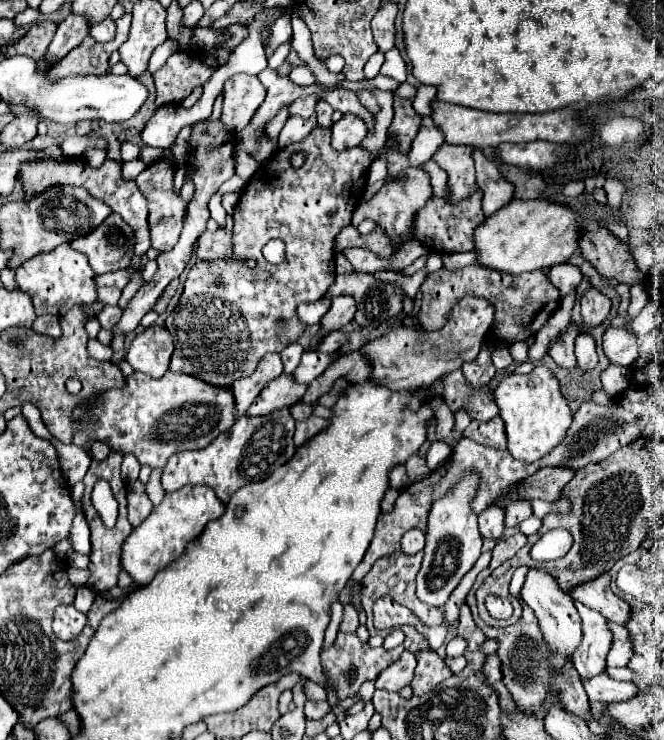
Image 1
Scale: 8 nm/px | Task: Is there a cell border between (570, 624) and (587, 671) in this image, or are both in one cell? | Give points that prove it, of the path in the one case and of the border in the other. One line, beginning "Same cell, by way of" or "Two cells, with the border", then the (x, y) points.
Two cells, with the border (572, 659), (573, 653), (581, 644), (583, 636), (582, 621), (580, 615), (578, 614), (577, 608), (575, 607), (574, 601)

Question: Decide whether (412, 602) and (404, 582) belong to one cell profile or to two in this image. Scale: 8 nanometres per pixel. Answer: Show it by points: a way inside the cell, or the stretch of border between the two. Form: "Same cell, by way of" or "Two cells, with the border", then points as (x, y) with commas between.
Same cell, by way of (399, 597)

